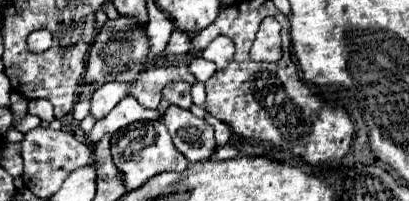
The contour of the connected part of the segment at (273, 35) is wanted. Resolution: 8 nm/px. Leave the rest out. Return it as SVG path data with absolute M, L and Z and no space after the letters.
M267 16L257 32L257 40L251 48L251 58L259 62L279 62L281 60L281 24Z

